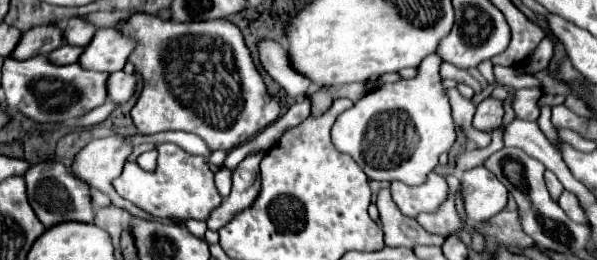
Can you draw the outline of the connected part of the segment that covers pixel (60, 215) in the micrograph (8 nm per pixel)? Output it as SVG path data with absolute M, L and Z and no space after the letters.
M43 161L43 163L31 165L29 171L25 173L25 181L27 181L29 203L45 227L51 227L63 221L83 221L83 223L93 221L89 187L85 183L79 183L61 161Z

